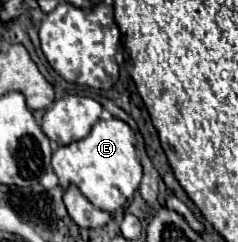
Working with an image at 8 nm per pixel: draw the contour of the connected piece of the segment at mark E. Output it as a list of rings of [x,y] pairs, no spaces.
[[[98,120],[92,132],[70,146],[62,146],[52,156],[52,168],[60,180],[62,190],[76,186],[96,208],[104,212],[116,212],[122,208],[128,198],[134,196],[142,180],[142,166],[136,158],[136,140],[132,128],[118,120]]]

